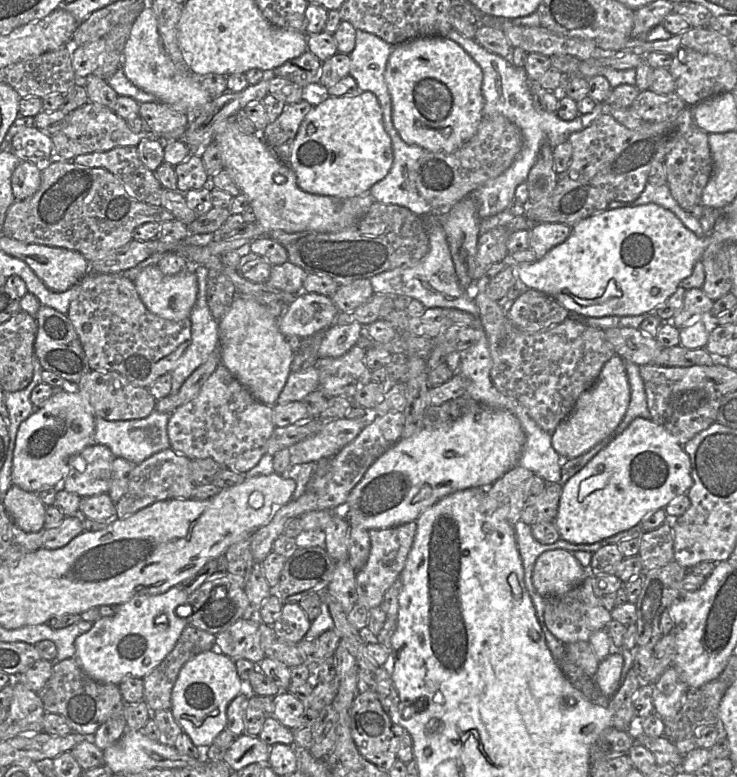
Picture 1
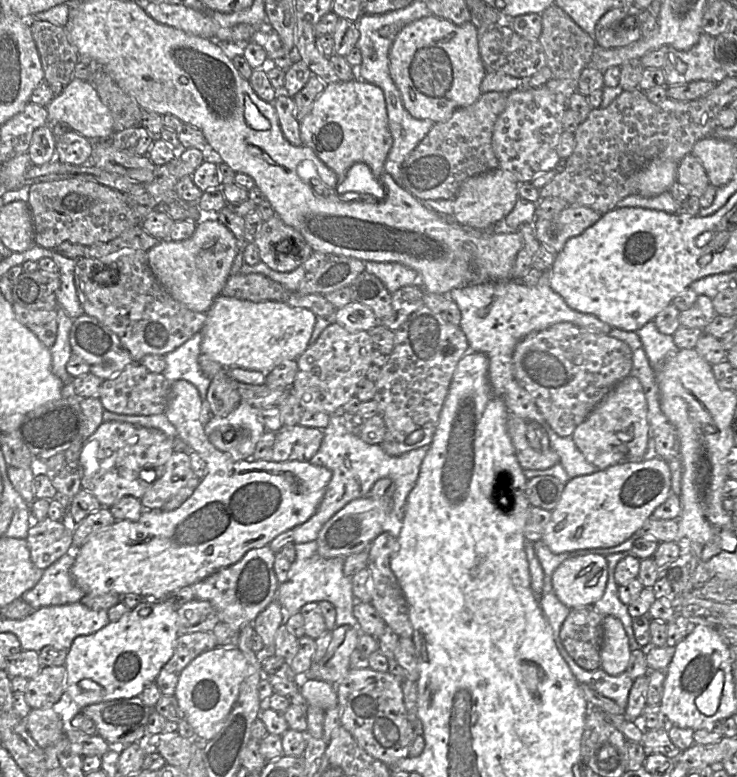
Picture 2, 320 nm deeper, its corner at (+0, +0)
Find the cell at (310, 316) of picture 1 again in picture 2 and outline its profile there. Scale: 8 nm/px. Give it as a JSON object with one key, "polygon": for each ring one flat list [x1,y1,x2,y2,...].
{"polygon":[[219,295,206,312,206,321,200,331,201,353,223,368,243,368,268,374,287,360,297,360,310,345,316,324,316,315,305,308,291,307,278,301,251,302]]}

